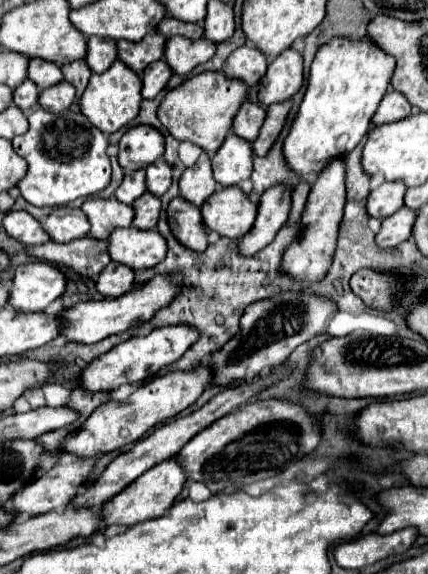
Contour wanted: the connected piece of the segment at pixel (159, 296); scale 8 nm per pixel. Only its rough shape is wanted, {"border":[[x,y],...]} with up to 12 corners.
{"border":[[157,274],[121,298],[63,310],[61,332],[93,344],[141,326],[181,294],[177,274]]}

